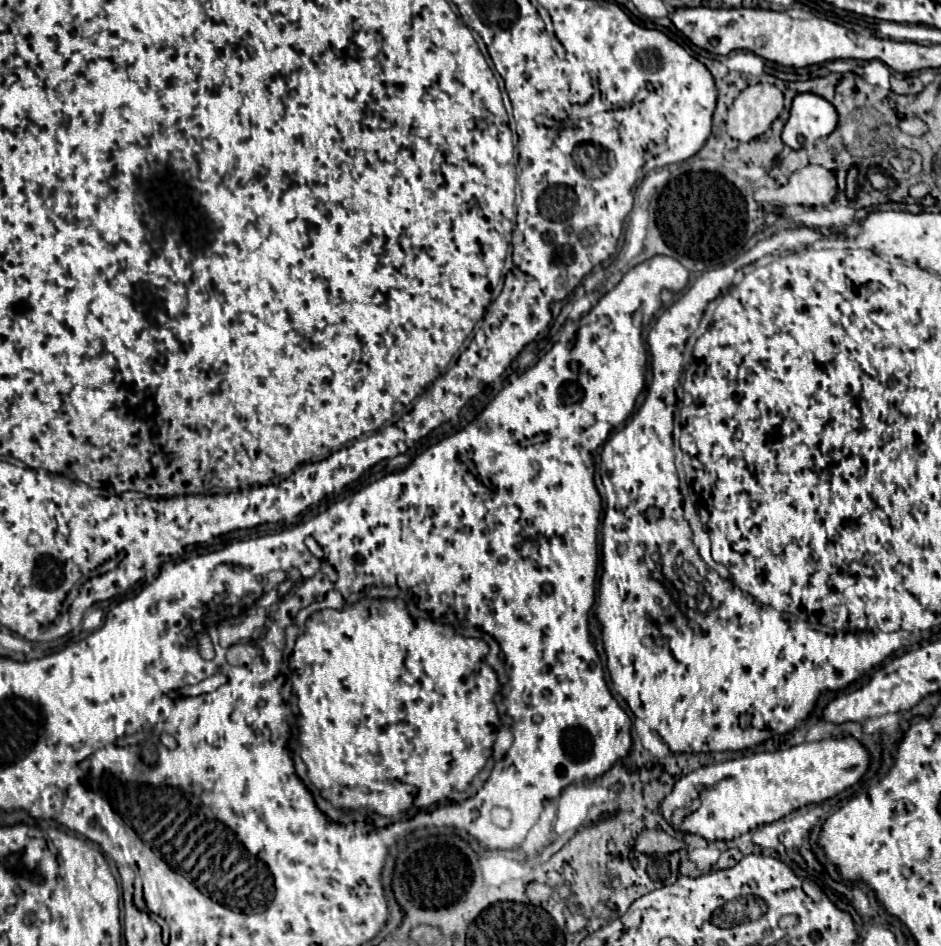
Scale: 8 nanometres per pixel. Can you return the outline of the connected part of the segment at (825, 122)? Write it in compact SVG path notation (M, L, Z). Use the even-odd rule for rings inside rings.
M802 92L796 94L792 102L790 118L784 126L782 140L786 146L800 150L806 142L832 134L836 124L838 114L828 100L812 92Z

